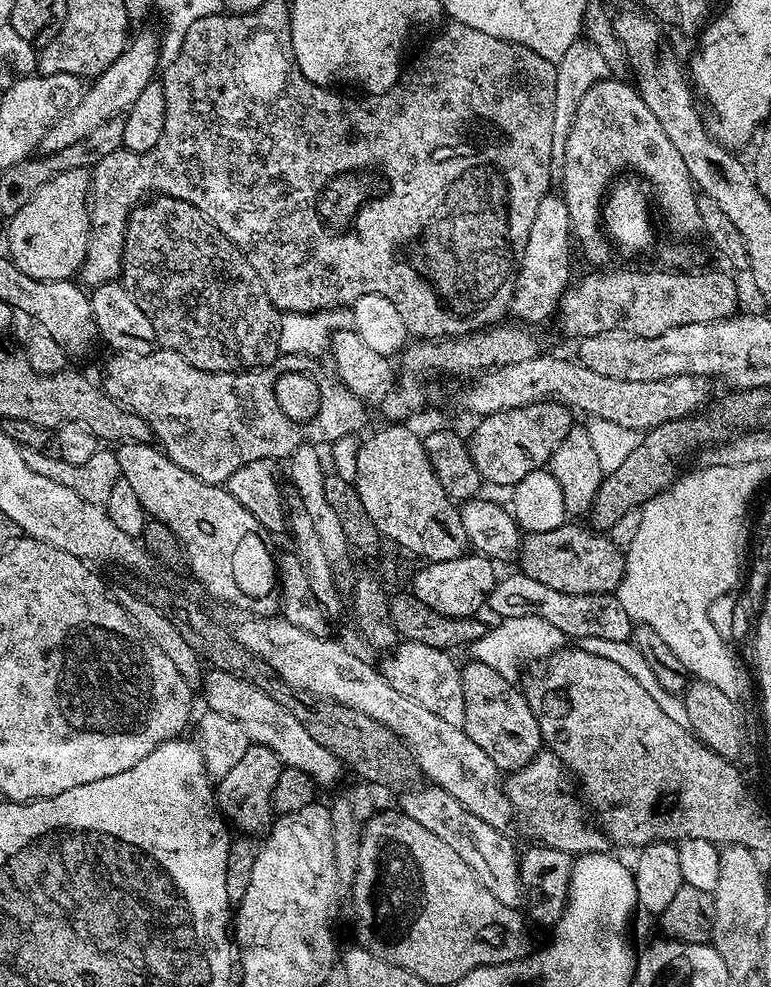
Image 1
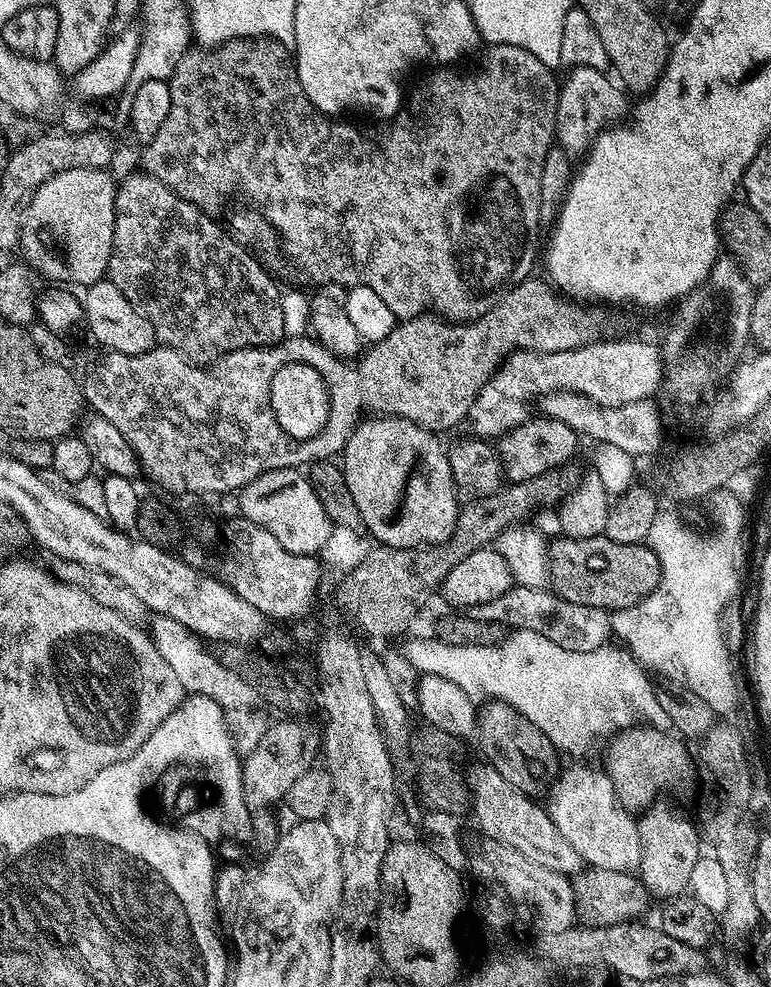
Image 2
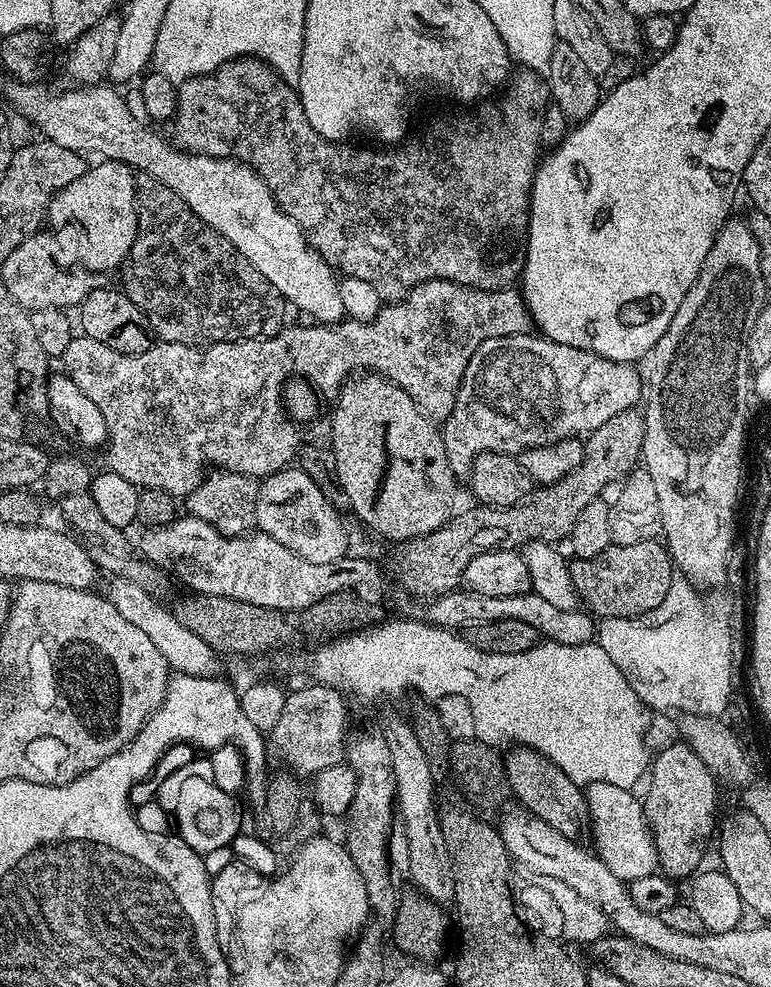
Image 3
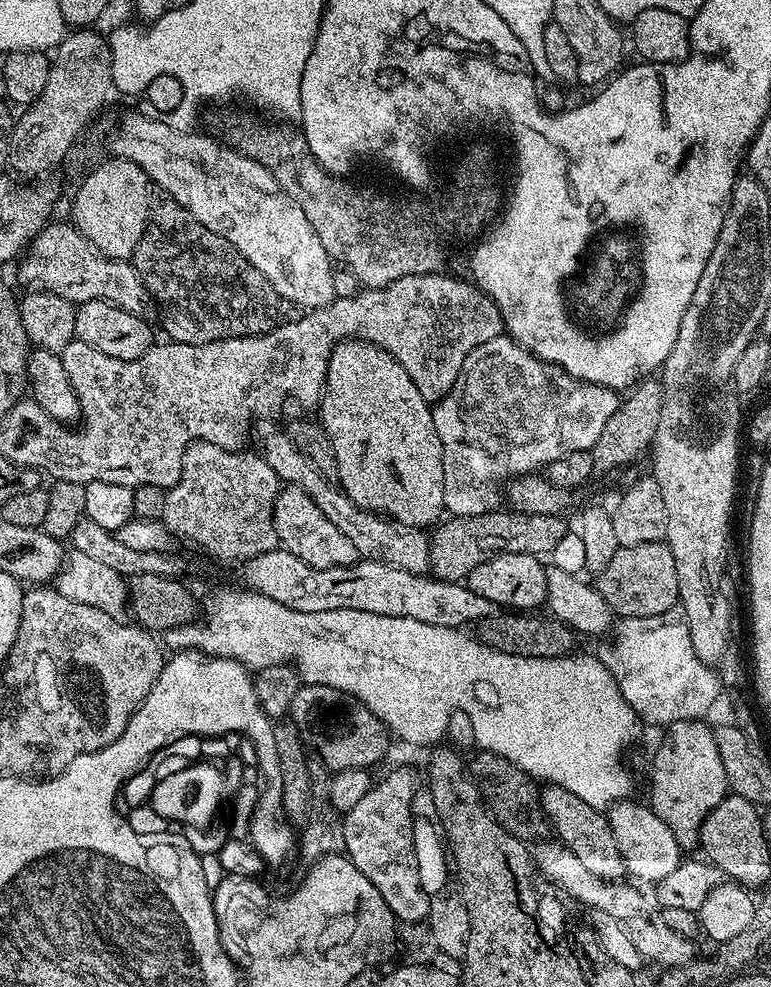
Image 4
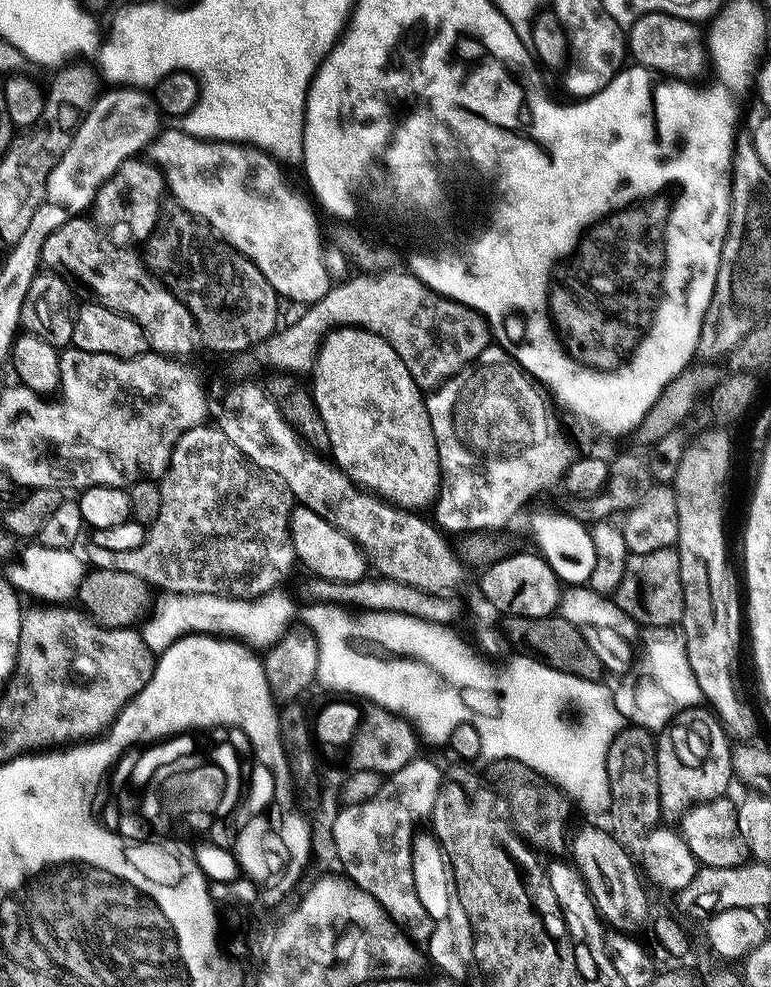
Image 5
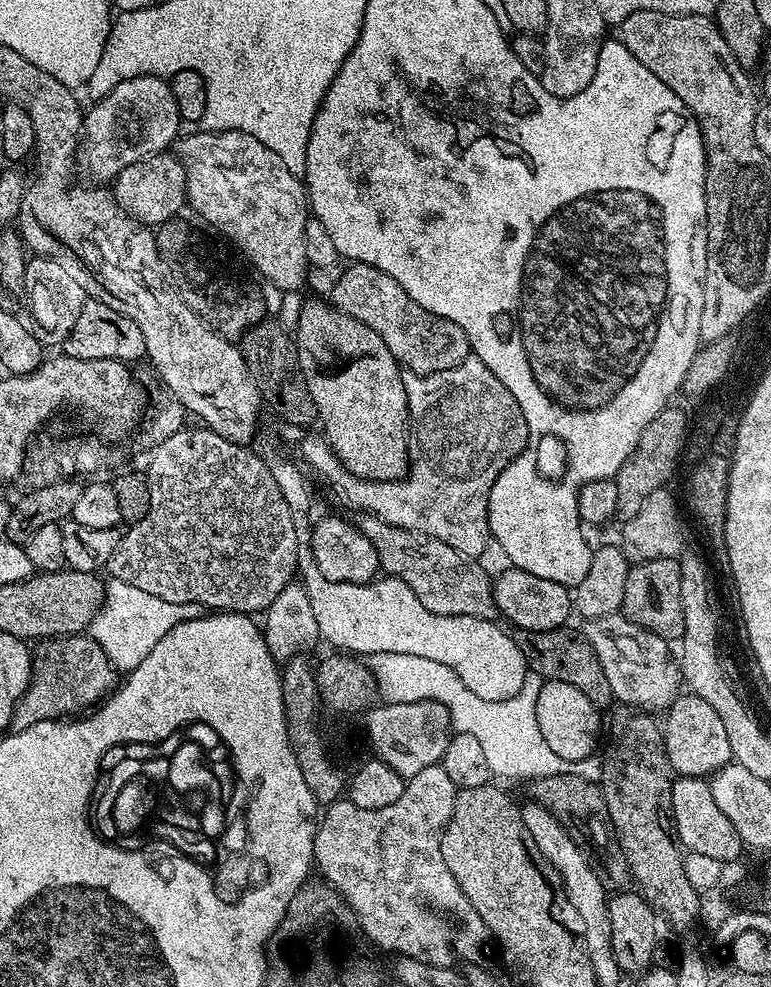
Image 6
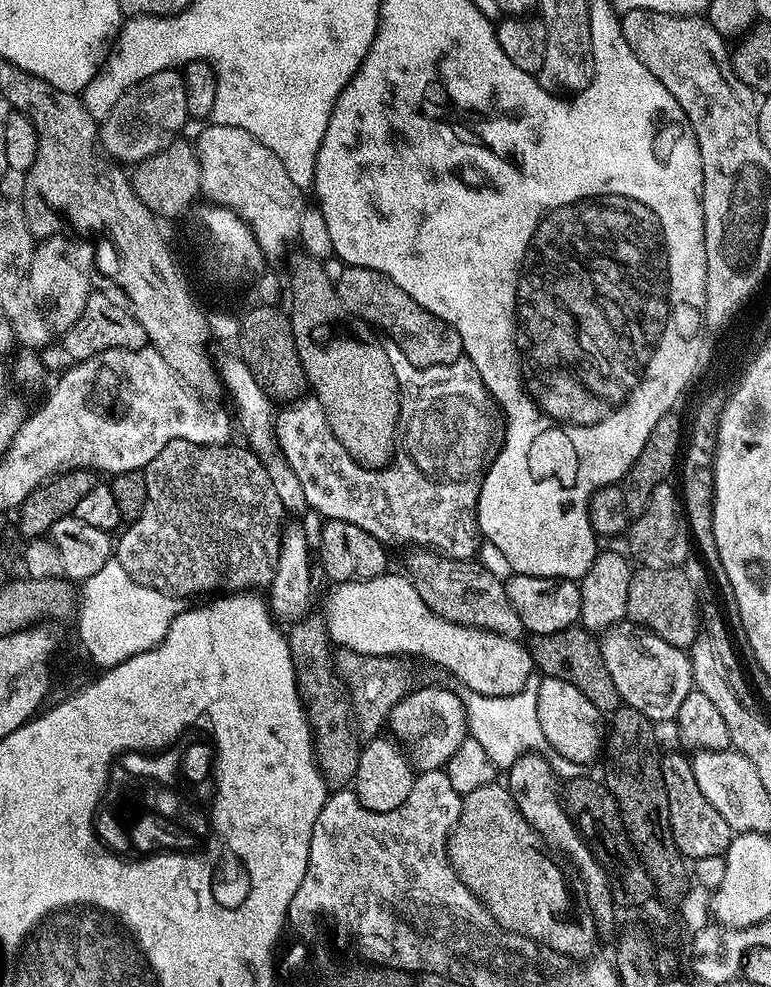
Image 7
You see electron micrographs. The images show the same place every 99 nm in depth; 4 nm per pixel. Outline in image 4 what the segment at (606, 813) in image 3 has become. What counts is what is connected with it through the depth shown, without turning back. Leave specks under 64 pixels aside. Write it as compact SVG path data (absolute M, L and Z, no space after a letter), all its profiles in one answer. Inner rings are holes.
M625 798L611 805L606 814L608 822L619 853L624 858L625 871L630 876L632 874L640 880L654 884L679 867L682 863L682 849L669 828L656 816L651 807L630 801L631 799Z

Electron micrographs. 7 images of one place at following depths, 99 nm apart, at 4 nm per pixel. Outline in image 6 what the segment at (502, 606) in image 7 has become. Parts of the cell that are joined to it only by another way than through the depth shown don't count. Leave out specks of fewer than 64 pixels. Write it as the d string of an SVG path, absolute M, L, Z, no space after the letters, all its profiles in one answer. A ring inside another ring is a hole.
M364 514L361 517L358 527L378 550L380 572L406 582L406 586L418 594L418 602L422 602L426 610L443 616L477 616L483 620L497 615L492 593L494 580L491 575L488 577L479 559L464 556L433 536L390 526L374 515Z

